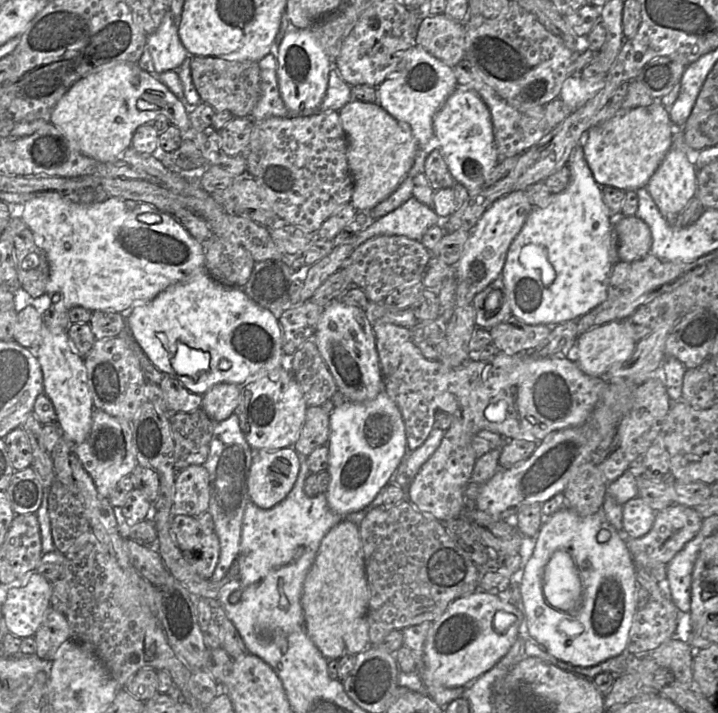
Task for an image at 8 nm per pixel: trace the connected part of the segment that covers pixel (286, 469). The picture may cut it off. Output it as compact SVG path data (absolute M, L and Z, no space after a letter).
M294 447L253 451L248 475L251 502L270 509L284 500L295 484L301 460Z

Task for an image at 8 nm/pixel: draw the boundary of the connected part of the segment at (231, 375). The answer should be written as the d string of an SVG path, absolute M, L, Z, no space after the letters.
M206 270L195 274L191 278L173 284L160 292L154 299L148 301L144 305L136 305L130 309L128 313L123 315L126 317L126 325L131 332L133 338L141 347L143 352L154 364L154 366L175 379L177 379L187 390L192 393L203 396L214 385L220 383L232 383L236 385L248 384L277 367L284 366L287 361L282 349L282 330L279 320L267 309L255 303L244 291L243 288L232 288L221 284L212 278Z

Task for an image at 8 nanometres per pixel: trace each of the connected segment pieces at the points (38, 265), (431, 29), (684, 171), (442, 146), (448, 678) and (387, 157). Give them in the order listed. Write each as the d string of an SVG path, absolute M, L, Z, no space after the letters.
M14 210L9 225L6 227L6 233L13 236L16 270L21 287L34 298L46 294L46 286L50 277L47 256L44 250L36 245L33 233L26 223L20 216L14 216Z
M445 13L426 15L419 23L416 44L450 67L465 57L465 23L458 22Z
M672 144L645 188L664 217L680 214L697 194L697 169L692 153Z
M457 87L438 110L433 119L434 149L439 149L456 182L461 183L469 193L477 194L489 175L499 163L490 111L484 101L470 89Z
M483 590L456 599L433 622L424 646L424 686L454 688L473 683L510 650L519 636L526 636L526 618L509 601Z
M352 100L339 110L339 116L347 138L347 160L354 182L351 203L358 212L369 212L406 178L419 145L410 126L396 120L378 103Z

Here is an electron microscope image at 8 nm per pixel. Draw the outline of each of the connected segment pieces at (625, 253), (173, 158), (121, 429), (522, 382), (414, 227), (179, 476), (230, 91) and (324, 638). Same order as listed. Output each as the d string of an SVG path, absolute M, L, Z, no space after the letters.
M636 216L611 218L618 239L620 261L633 262L650 253L652 235L649 226Z
M192 138L183 140L180 147L173 152L165 152L158 146L152 156L172 170L191 171L197 168L206 170L209 166Z
M93 406L92 426L87 438L73 448L82 466L91 476L98 493L109 498L117 483L138 465L133 444L132 420L113 417Z
M374 320L373 332L376 339L376 348L379 355L380 367L382 378L384 381L384 391L398 406L405 425L407 448L408 452L412 452L419 448L425 440L428 438L430 432L434 428L435 412L444 411L451 415L451 426L436 449L432 456L422 465L417 475L410 481L407 489L407 500L420 512L424 514L430 514L435 519L445 522L450 519L460 517L463 510L466 507L465 490L467 485L471 481L472 472L476 463L476 455L473 449L472 441L473 437L481 430L489 430L500 434L505 439L514 438L529 438L536 442L543 441L549 434L570 427L578 427L586 424L598 404L604 389L607 386L607 381L603 377L594 377L585 373L580 366L571 360L568 360L564 356L554 356L548 358L536 358L529 357L527 353L505 354L497 350L496 356L490 362L481 362L476 358L471 357L466 362L459 366L447 366L441 361L428 360L425 358L418 347L413 343L411 338L411 330L409 328L401 327L389 322Z
M412 196L404 204L374 220L370 226L359 232L356 246L380 235L400 235L420 241L430 227L442 225L442 220L430 206Z
M191 465L177 472L174 484L174 513L198 517L208 511L209 473L204 465Z
M195 56L191 60L191 75L202 102L210 105L216 113L229 111L234 118L249 117L261 95L258 62Z
M343 519L322 539L301 595L305 629L327 660L356 655L370 646L367 609L369 589L358 525Z

